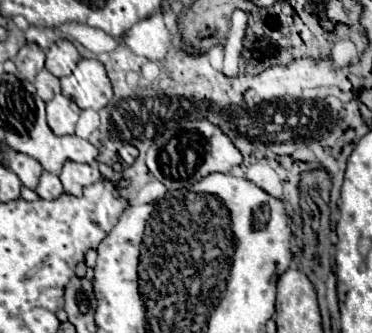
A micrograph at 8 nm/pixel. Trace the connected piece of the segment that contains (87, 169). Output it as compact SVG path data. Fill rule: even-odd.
M65 162L59 180L63 182L63 188L65 188L67 194L83 196L83 188L99 182L101 174L99 174L99 170L95 166L77 164L77 162Z

